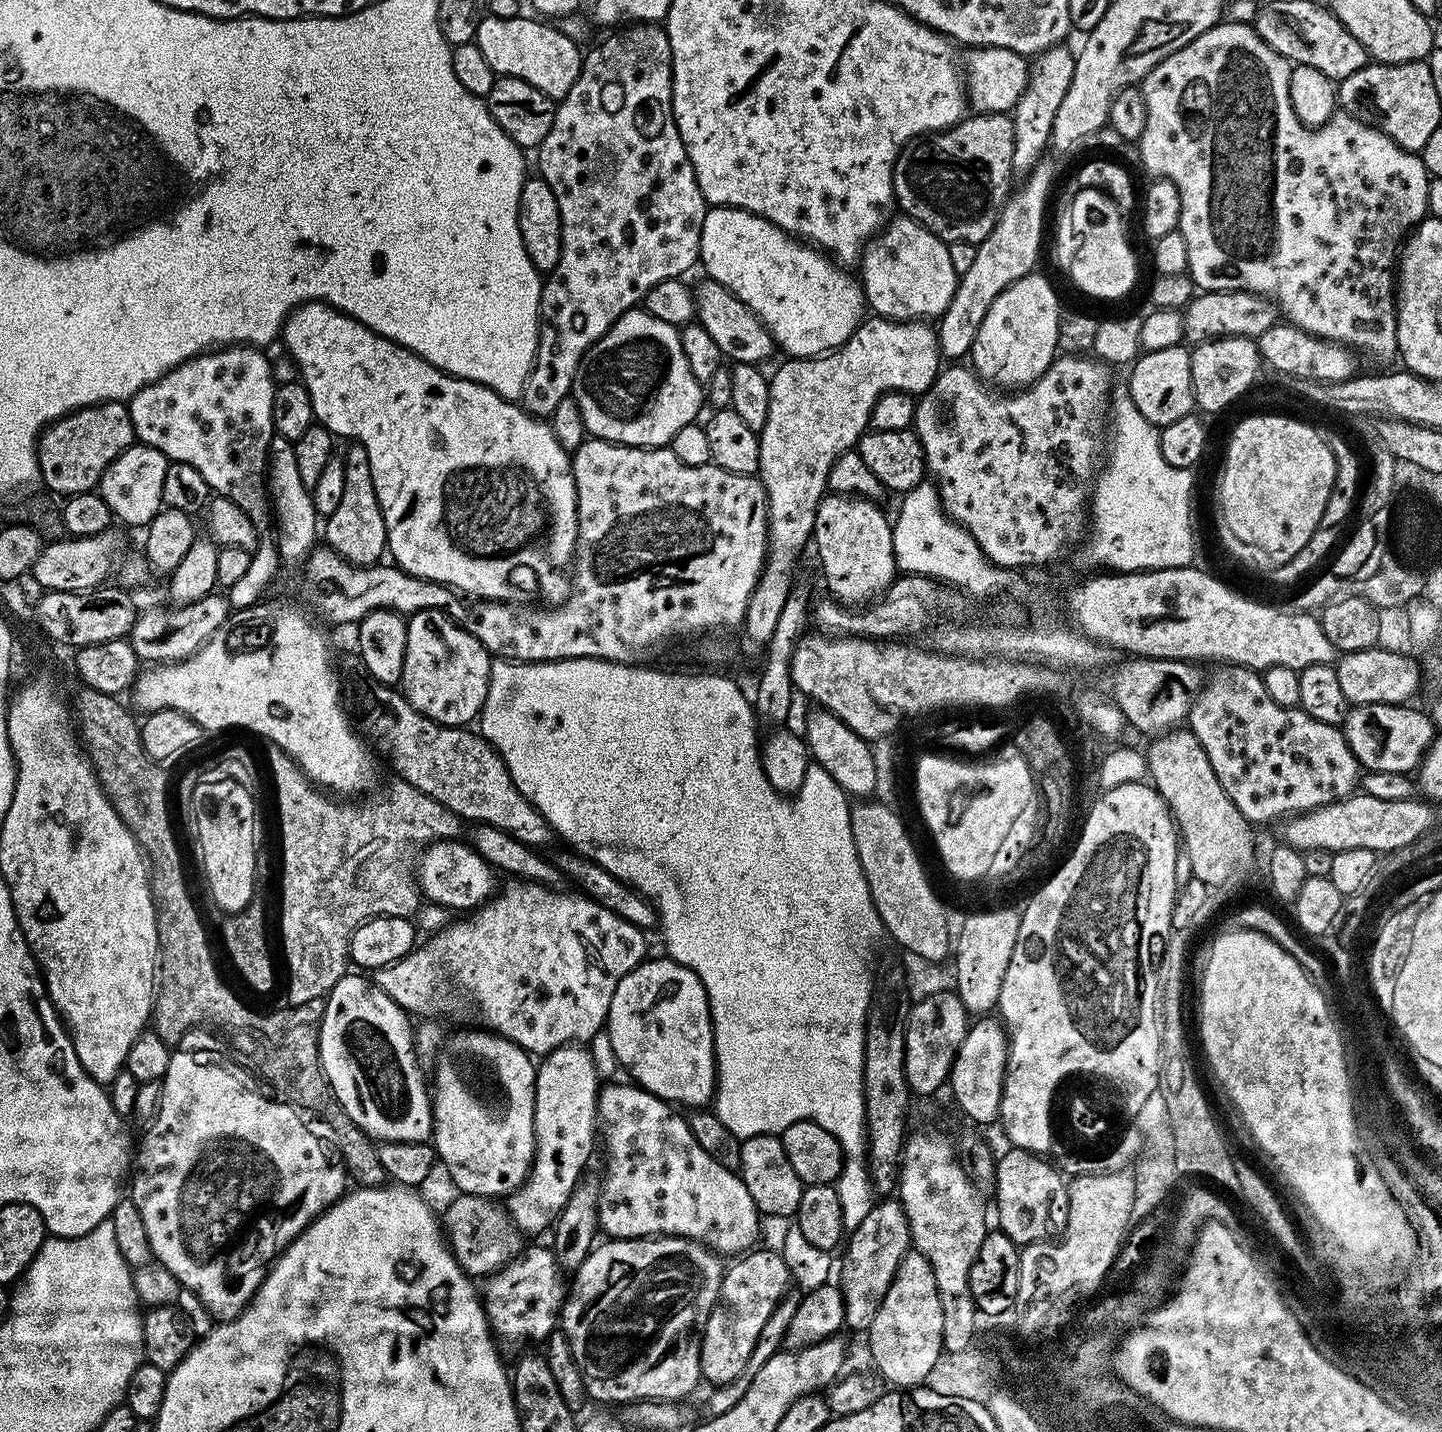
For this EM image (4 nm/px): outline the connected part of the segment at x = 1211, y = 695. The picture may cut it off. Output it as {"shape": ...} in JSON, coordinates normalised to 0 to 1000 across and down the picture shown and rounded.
{"shape":[[[850,464],[841,466],[843,467],[838,472],[837,470],[832,483],[830,483],[829,487],[827,490],[827,495],[824,497],[822,506],[828,513],[828,515],[831,515],[831,518],[834,518],[834,524],[836,524],[836,529],[839,529],[839,535],[842,535],[842,541],[845,541],[845,546],[847,546],[847,552],[850,552],[853,560],[856,560],[856,563],[859,563],[859,566],[865,571],[866,575],[873,577],[873,575],[879,575],[881,573],[888,574],[901,568],[910,567],[911,565],[925,561],[926,559],[932,559],[941,552],[942,548],[944,547],[945,537],[939,529],[931,510],[927,506],[914,504],[914,501],[908,501],[908,499],[906,499],[901,493],[897,494],[886,493],[886,490],[883,490],[883,487],[881,487],[881,484],[878,483],[876,471],[870,466],[863,466],[860,464]]]}

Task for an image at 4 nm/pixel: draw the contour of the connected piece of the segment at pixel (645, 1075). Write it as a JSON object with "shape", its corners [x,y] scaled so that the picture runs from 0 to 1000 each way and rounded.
{"shape":[[[465,669],[460,670],[447,670],[447,672],[437,677],[431,686],[429,686],[426,697],[423,697],[420,716],[422,729],[428,742],[439,751],[436,752],[443,759],[467,772],[475,771],[477,775],[488,774],[494,770],[497,764],[497,734],[490,691],[481,677]]]}

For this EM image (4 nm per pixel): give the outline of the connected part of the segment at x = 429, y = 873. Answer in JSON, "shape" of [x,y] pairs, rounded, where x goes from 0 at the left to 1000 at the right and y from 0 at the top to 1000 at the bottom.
{"shape":[[[318,586],[302,587],[291,596],[290,605],[287,611],[291,619],[291,625],[295,629],[313,634],[316,638],[325,638],[334,634],[338,628],[344,625],[345,609],[324,589],[319,589]]]}

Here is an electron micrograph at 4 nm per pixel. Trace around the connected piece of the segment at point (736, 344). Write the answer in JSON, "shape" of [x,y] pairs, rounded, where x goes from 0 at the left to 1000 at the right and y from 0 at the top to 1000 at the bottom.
{"shape":[[[488,194],[485,199],[482,199],[483,207],[482,223],[490,230],[492,230],[492,236],[498,239],[498,244],[500,249],[511,254],[526,255],[527,251],[532,250],[537,246],[535,235],[531,230],[530,226],[519,216],[512,207],[503,200],[501,200],[497,196]]]}

